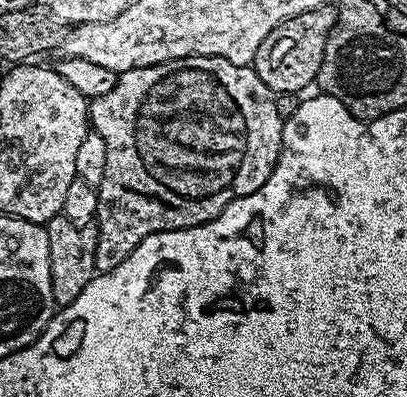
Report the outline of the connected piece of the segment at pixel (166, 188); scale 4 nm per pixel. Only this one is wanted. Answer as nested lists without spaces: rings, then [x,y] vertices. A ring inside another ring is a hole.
[[[189,54],[187,58],[177,58],[168,60],[160,64],[152,64],[144,68],[132,68],[125,70],[118,76],[118,82],[108,92],[108,96],[100,96],[93,99],[88,106],[88,122],[92,127],[93,133],[99,134],[104,140],[104,148],[108,161],[104,163],[104,176],[98,185],[98,217],[96,225],[98,227],[98,239],[96,240],[96,264],[95,271],[99,274],[107,274],[109,270],[114,270],[141,244],[145,238],[160,232],[169,230],[187,230],[193,226],[199,226],[205,222],[210,222],[232,200],[248,196],[256,192],[272,176],[274,165],[278,163],[278,157],[282,151],[282,123],[283,119],[280,112],[276,112],[274,103],[275,95],[260,80],[260,76],[254,70],[253,65],[241,66],[232,64],[223,58],[216,58],[213,54]]]

